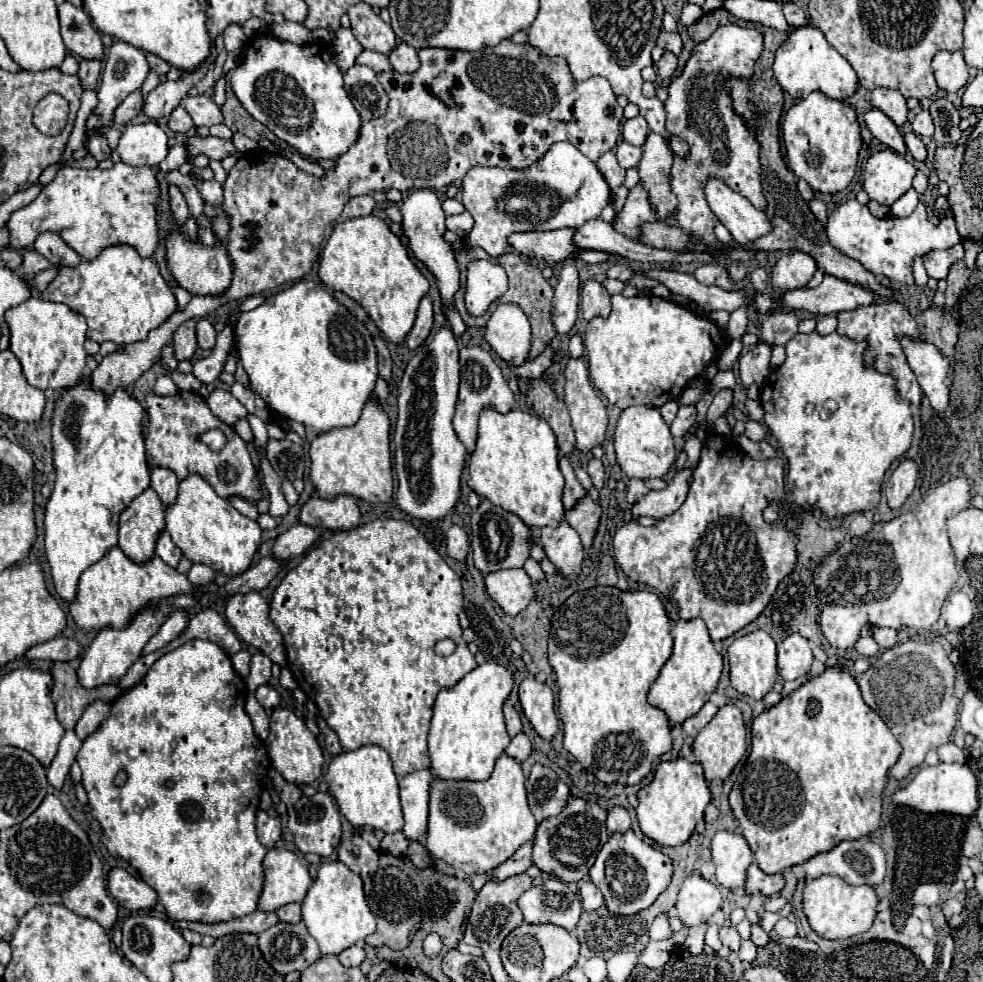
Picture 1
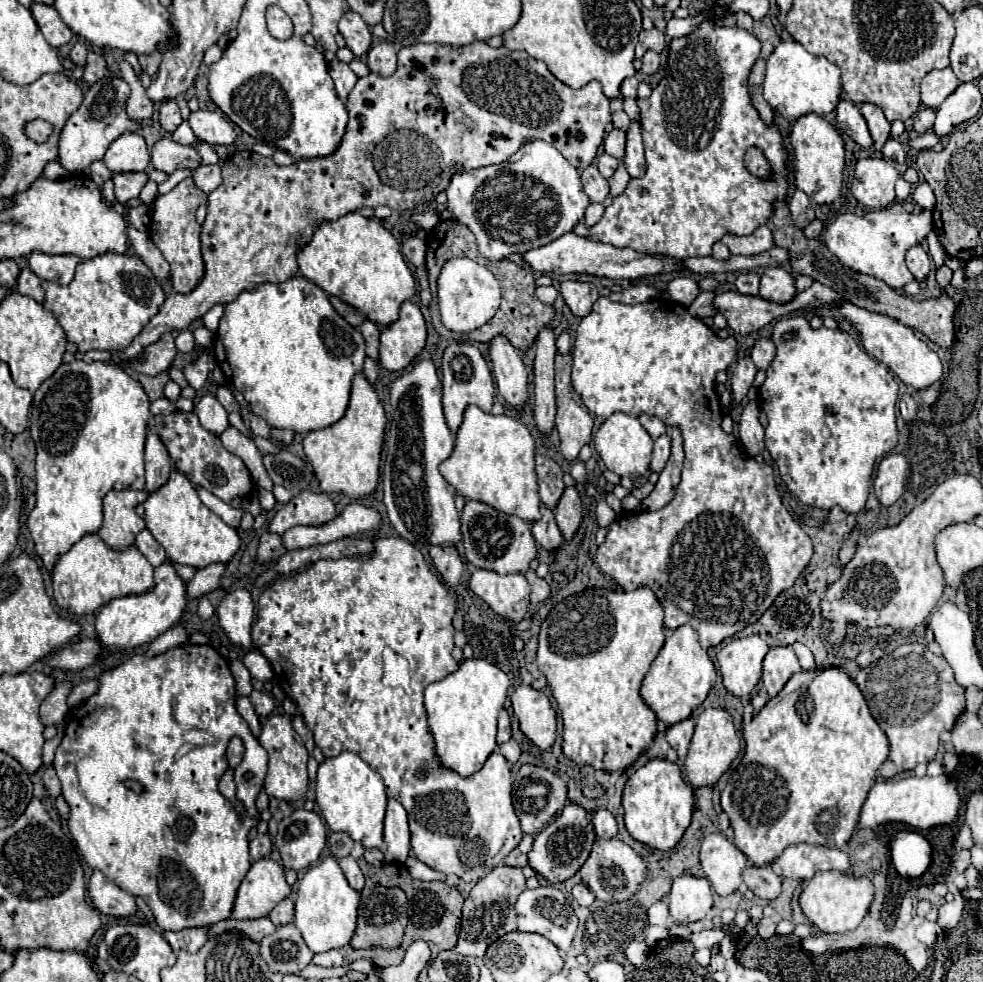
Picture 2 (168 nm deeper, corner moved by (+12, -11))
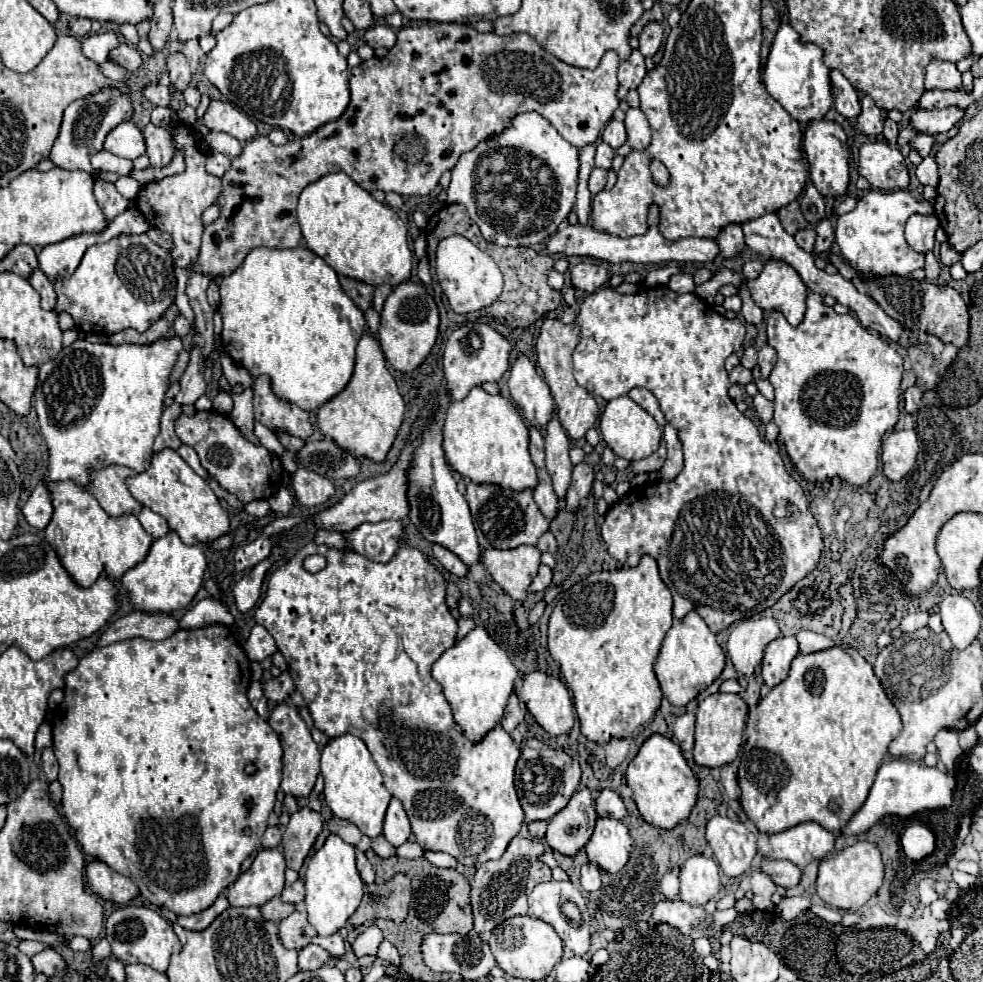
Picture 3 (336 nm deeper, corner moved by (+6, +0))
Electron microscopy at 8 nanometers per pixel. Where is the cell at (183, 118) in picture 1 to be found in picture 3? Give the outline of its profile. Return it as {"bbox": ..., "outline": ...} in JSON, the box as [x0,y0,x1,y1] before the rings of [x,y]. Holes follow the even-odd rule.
{"bbox":[168,54,190,92],"outline":[[[174,54],[170,60],[168,60],[168,74],[170,74],[170,80],[172,80],[172,86],[176,92],[184,92],[190,84],[190,64],[188,60],[184,58],[184,54]]]}

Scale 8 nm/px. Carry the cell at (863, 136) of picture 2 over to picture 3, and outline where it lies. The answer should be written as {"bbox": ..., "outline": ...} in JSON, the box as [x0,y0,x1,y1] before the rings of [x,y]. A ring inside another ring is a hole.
{"bbox":[830,70,860,120],"outline":[[[832,70],[830,72],[830,80],[832,80],[832,94],[834,94],[834,106],[836,110],[850,120],[858,118],[858,110],[860,110],[860,98],[858,92],[854,90],[854,86],[844,78],[842,72]]]}

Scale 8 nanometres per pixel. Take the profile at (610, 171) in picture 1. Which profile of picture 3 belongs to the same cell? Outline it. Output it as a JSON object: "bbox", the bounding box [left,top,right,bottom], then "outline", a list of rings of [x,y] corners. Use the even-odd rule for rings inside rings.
{"bbox":[588,168,608,194],"outline":[[[594,168],[592,174],[590,174],[590,180],[588,180],[588,188],[592,194],[598,194],[604,186],[606,186],[606,178],[608,178],[608,170],[602,170],[602,168]]]}

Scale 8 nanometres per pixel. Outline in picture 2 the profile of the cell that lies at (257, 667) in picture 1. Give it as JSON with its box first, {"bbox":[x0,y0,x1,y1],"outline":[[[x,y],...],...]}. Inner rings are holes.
{"bbox":[242,651,274,681],"outline":[[[248,651],[248,653],[242,657],[242,663],[244,663],[244,667],[250,671],[250,675],[252,675],[254,679],[270,681],[270,679],[274,677],[268,659],[266,659],[260,651]]]}

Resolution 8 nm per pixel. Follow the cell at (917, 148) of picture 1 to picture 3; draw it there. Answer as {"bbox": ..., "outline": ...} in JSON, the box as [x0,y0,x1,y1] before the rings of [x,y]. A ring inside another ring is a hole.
{"bbox":[884,118,898,146],"outline":[[[890,118],[884,122],[884,138],[890,142],[890,146],[896,146],[896,140],[898,140],[898,124],[892,122]]]}

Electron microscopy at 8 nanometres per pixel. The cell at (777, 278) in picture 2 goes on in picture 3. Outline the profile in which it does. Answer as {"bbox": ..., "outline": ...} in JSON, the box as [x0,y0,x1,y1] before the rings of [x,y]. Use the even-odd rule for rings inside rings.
{"bbox":[746,260,808,326],"outline":[[[768,260],[756,280],[746,282],[752,300],[764,310],[780,310],[790,326],[802,324],[808,288],[798,272],[780,260]]]}

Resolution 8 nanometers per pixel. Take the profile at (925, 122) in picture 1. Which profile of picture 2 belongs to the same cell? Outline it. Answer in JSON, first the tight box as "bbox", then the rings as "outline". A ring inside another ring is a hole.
{"bbox":[914,109,936,133],"outline":[[[922,109],[922,111],[918,111],[916,117],[914,117],[914,131],[916,133],[924,133],[924,131],[932,129],[934,117],[936,117],[936,109]]]}

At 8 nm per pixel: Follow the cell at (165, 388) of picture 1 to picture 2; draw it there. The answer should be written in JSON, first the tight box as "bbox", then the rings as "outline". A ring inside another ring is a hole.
{"bbox":[150,397,176,415],"outline":[[[160,397],[158,401],[154,401],[154,403],[150,405],[150,411],[152,411],[152,415],[168,415],[168,413],[174,413],[176,407],[174,407],[174,403],[168,401],[166,397]]]}

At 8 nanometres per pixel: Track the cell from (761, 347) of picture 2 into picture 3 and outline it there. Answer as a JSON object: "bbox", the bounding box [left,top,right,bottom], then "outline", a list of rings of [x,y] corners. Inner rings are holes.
{"bbox":[758,344,776,378],"outline":[[[764,344],[758,350],[758,366],[762,370],[762,378],[768,378],[770,376],[774,364],[776,364],[776,350],[770,344]]]}

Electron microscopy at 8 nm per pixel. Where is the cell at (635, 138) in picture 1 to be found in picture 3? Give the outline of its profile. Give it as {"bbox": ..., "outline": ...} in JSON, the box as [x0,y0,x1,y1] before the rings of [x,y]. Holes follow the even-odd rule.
{"bbox":[602,120,626,148],"outline":[[[610,120],[602,132],[602,140],[608,142],[612,148],[620,148],[626,142],[626,128],[624,122]]]}

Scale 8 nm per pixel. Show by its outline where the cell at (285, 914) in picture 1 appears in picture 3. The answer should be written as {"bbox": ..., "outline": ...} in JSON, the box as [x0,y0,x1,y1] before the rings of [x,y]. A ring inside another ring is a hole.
{"bbox":[280,878,304,906],"outline":[[[298,878],[294,884],[286,886],[280,898],[282,898],[284,902],[288,902],[288,904],[300,906],[300,904],[302,904],[302,900],[304,900],[304,882],[302,882],[302,878]]]}

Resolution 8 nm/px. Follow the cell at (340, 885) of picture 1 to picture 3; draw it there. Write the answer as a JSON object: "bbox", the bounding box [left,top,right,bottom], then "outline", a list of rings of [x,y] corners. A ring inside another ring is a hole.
{"bbox":[304,834,364,936],"outline":[[[330,834],[324,846],[310,858],[306,872],[304,872],[304,884],[306,884],[306,910],[308,910],[308,922],[316,928],[320,936],[336,934],[342,926],[346,926],[348,918],[356,912],[360,906],[362,894],[364,894],[364,882],[356,870],[354,862],[354,846],[346,844],[340,836]]]}

